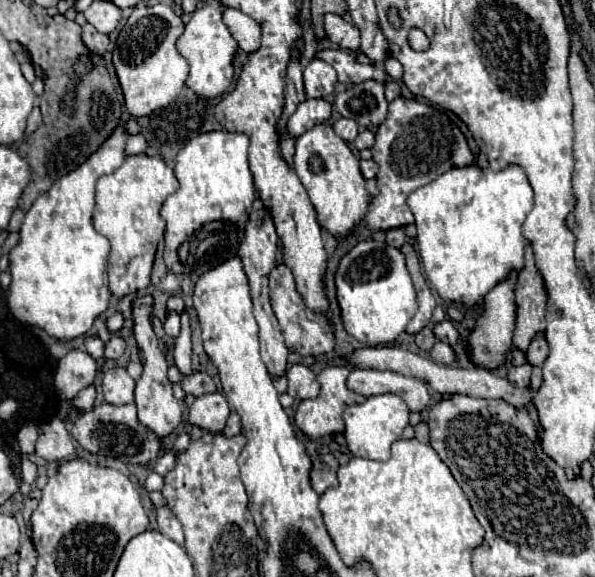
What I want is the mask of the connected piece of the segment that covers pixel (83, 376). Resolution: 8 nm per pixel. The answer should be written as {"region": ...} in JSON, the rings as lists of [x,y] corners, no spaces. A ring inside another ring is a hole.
{"region":[[[71,350],[59,360],[59,368],[53,380],[55,392],[63,400],[73,400],[75,394],[93,384],[97,372],[95,360],[83,350]]]}

